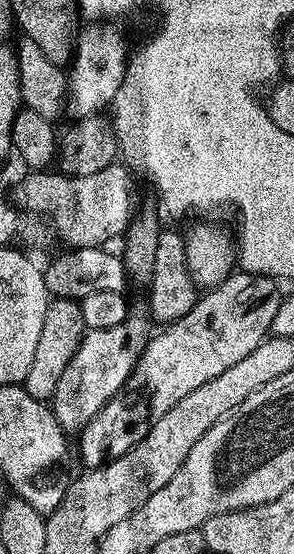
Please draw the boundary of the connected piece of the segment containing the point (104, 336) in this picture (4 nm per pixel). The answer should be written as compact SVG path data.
M134 300L123 323L86 332L85 338L79 343L79 351L75 351L71 363L67 363L51 399L55 419L66 434L80 434L87 427L87 423L91 423L91 419L99 415L101 408L125 386L135 363L139 363L149 342L149 325L151 326L151 318L146 302Z

